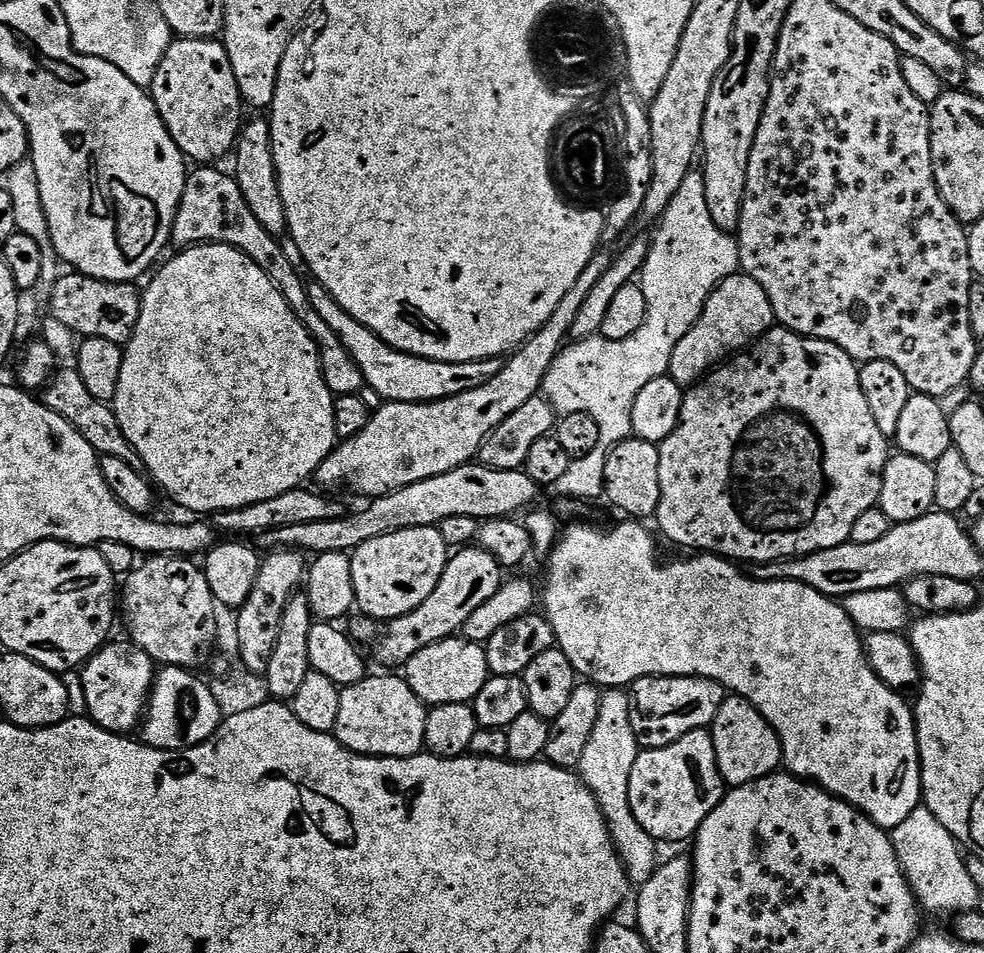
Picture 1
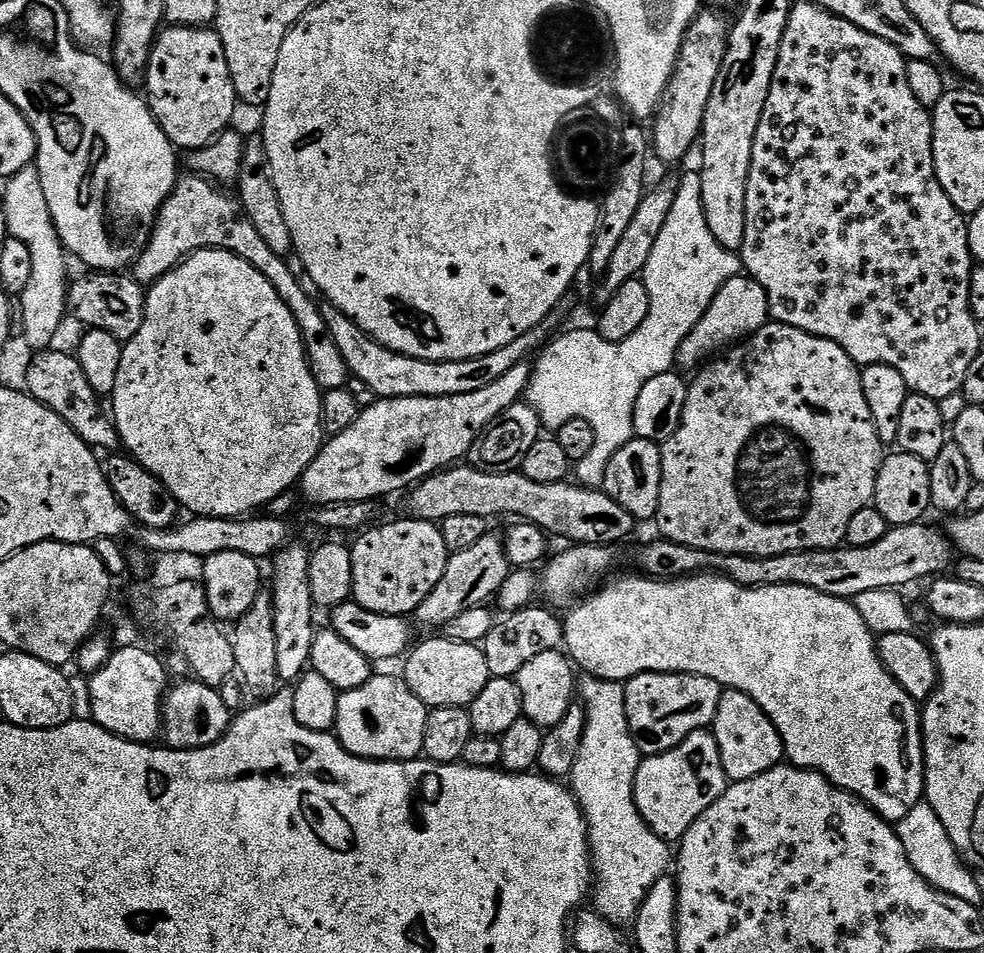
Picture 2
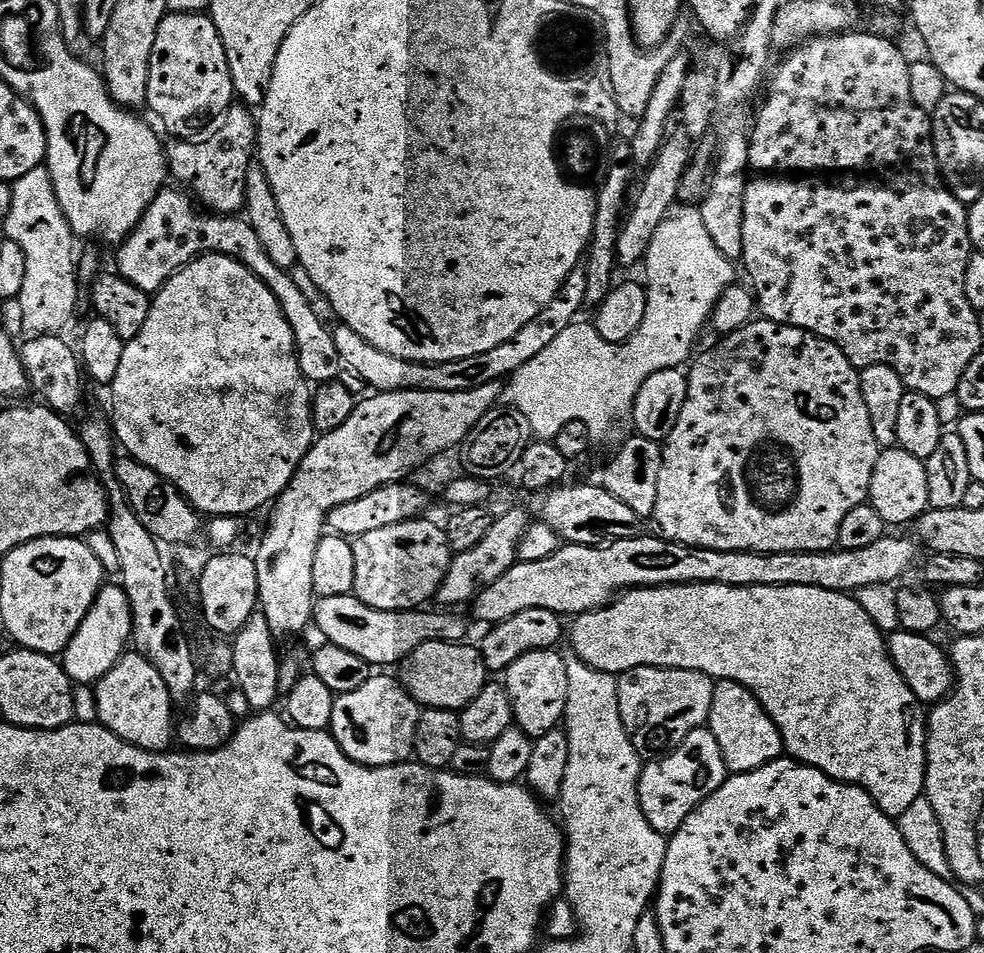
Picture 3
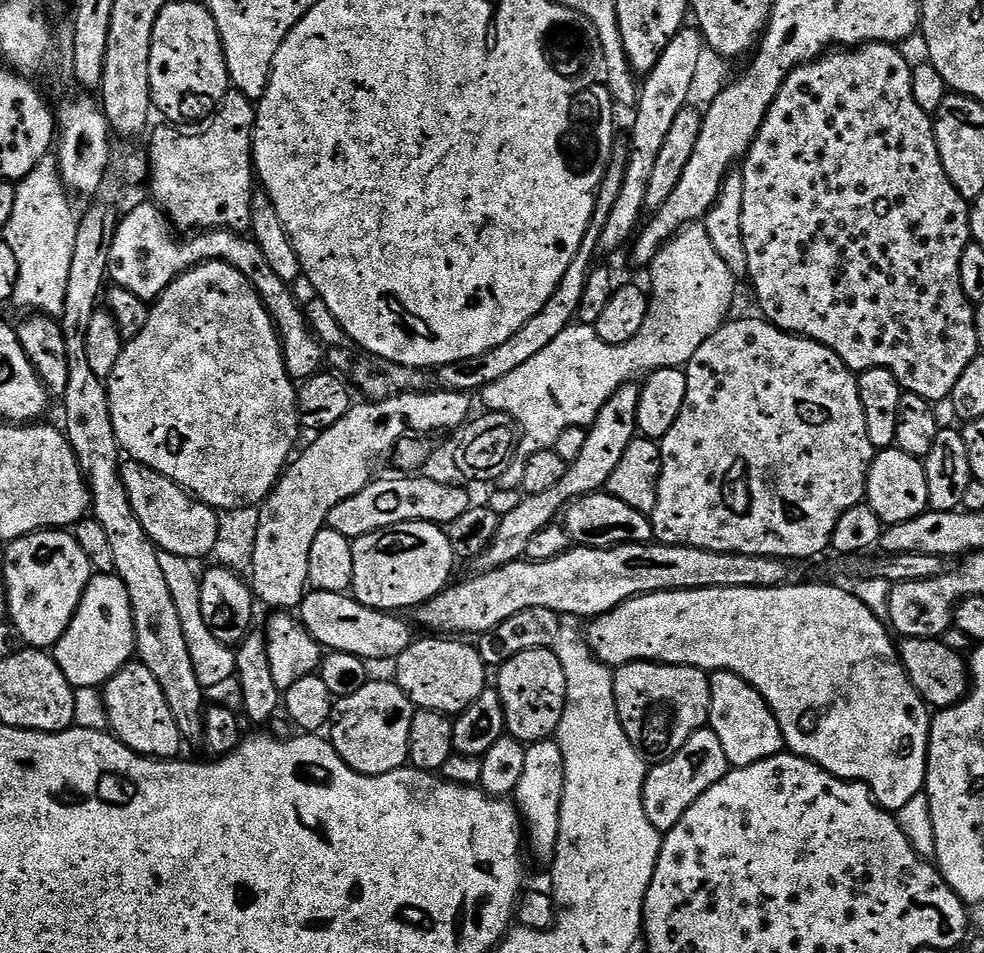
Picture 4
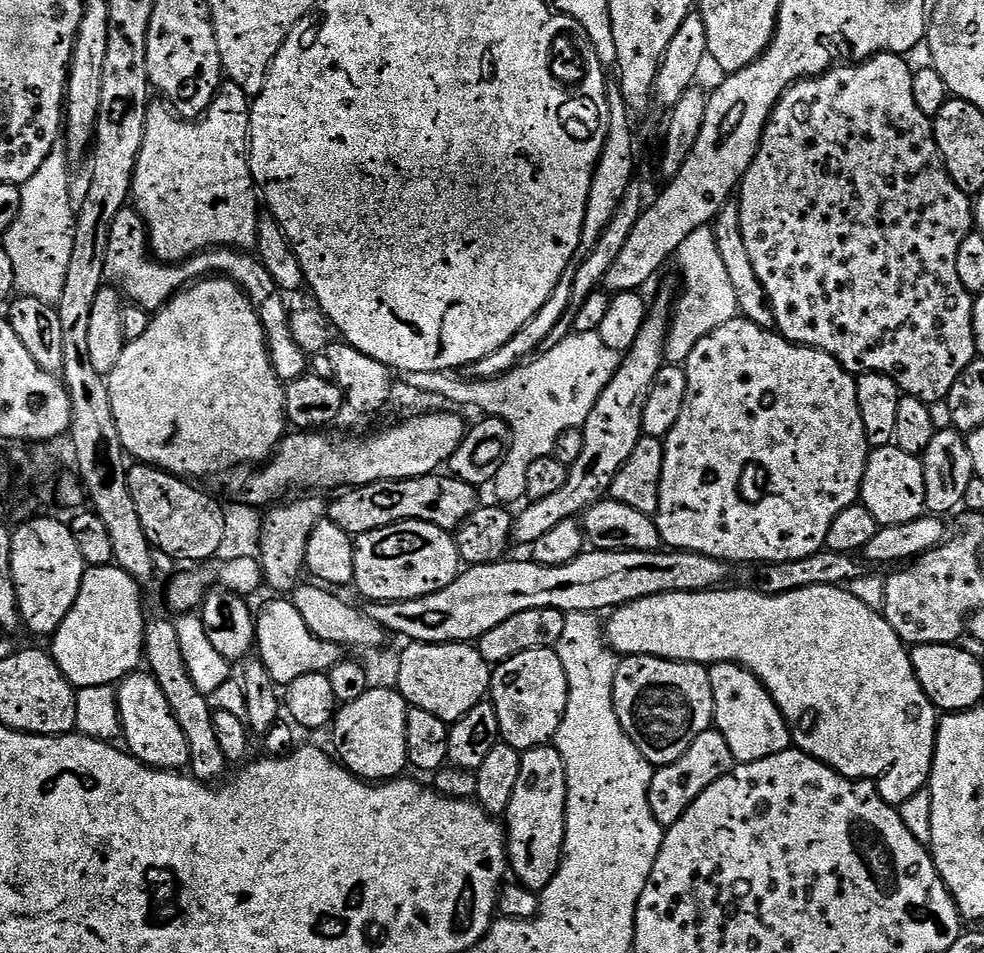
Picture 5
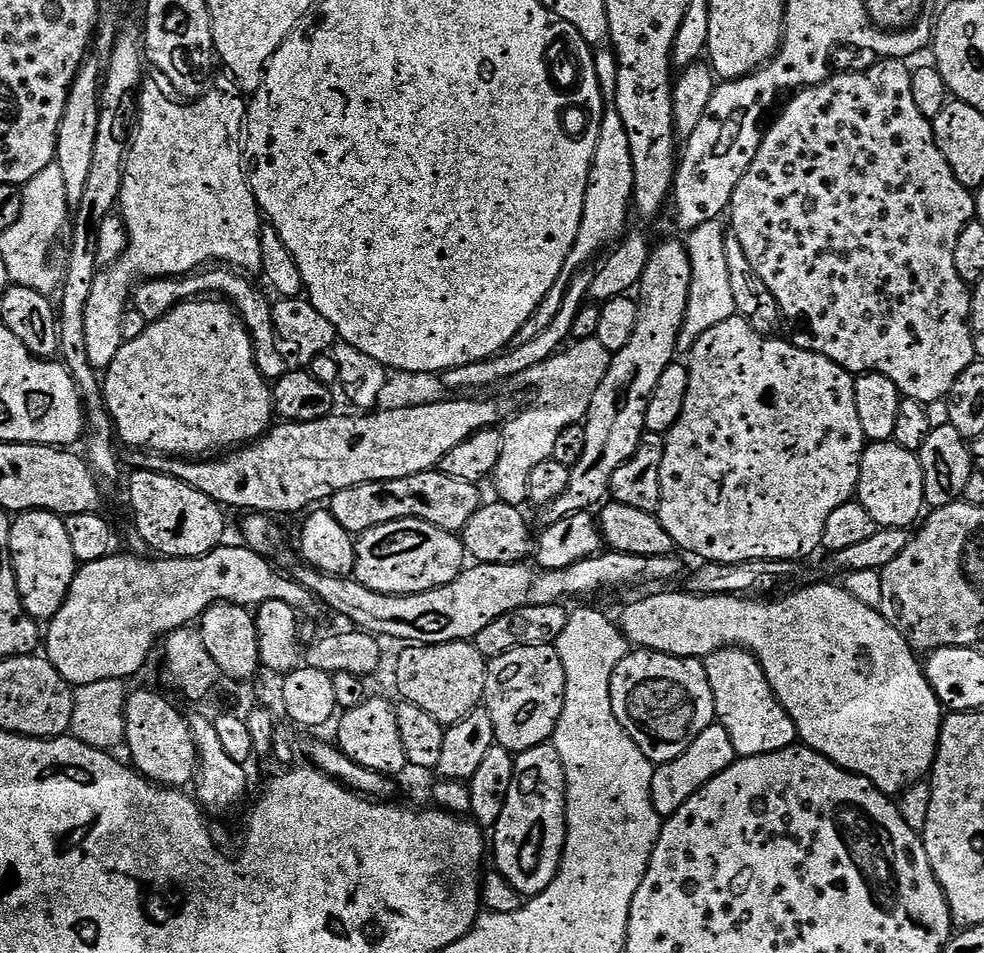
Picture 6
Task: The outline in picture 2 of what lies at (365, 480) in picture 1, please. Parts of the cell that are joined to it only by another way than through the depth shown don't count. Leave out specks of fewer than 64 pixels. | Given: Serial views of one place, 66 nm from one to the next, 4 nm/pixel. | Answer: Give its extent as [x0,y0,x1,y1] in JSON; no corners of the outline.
[299,362,533,506]

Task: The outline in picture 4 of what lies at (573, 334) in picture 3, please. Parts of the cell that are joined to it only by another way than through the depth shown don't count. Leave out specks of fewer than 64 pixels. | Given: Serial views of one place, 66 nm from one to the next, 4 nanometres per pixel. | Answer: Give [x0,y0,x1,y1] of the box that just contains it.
[483,225,738,457]

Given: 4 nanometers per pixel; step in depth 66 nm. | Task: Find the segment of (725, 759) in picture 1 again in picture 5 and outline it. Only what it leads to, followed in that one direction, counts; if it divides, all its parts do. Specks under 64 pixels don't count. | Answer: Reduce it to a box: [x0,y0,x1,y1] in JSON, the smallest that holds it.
[708,662,793,764]

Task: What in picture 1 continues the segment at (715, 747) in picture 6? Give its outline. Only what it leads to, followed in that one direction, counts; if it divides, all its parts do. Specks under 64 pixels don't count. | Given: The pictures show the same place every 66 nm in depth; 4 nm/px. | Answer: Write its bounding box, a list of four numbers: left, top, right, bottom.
[630,728,725,842]

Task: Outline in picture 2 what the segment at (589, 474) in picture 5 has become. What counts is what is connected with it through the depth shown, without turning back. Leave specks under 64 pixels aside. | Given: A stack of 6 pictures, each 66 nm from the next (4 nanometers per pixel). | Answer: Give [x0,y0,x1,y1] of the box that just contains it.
[414,534,510,629]

